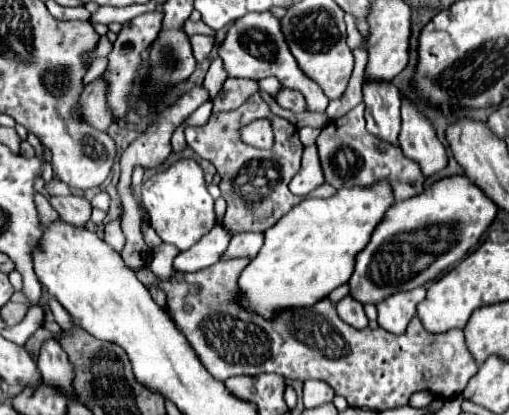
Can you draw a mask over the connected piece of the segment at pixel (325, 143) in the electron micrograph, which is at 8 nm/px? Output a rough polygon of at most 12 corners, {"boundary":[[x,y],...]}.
{"boundary":[[362,103],[316,145],[336,189],[390,179],[398,201],[424,191],[420,165],[366,131]]}

